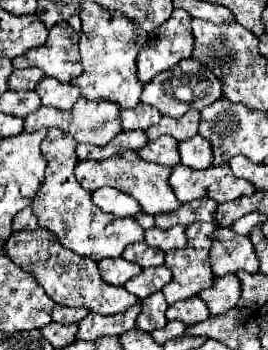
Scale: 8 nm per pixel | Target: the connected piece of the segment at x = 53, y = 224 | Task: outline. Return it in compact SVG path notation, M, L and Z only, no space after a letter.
M48 129L46 139L42 141L42 155L48 163L46 179L32 201L32 209L40 219L40 227L54 231L60 243L76 255L88 257L92 261L100 261L106 257L122 257L126 245L144 241L144 229L136 223L136 219L114 217L110 213L100 211L92 203L90 191L82 189L74 177L74 167L78 163L74 149L76 141L70 135L58 129Z

